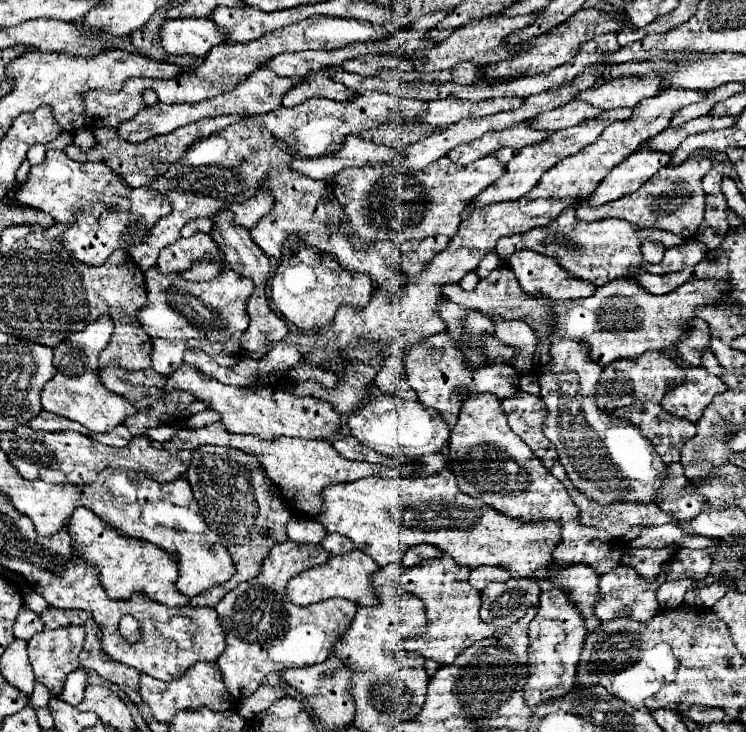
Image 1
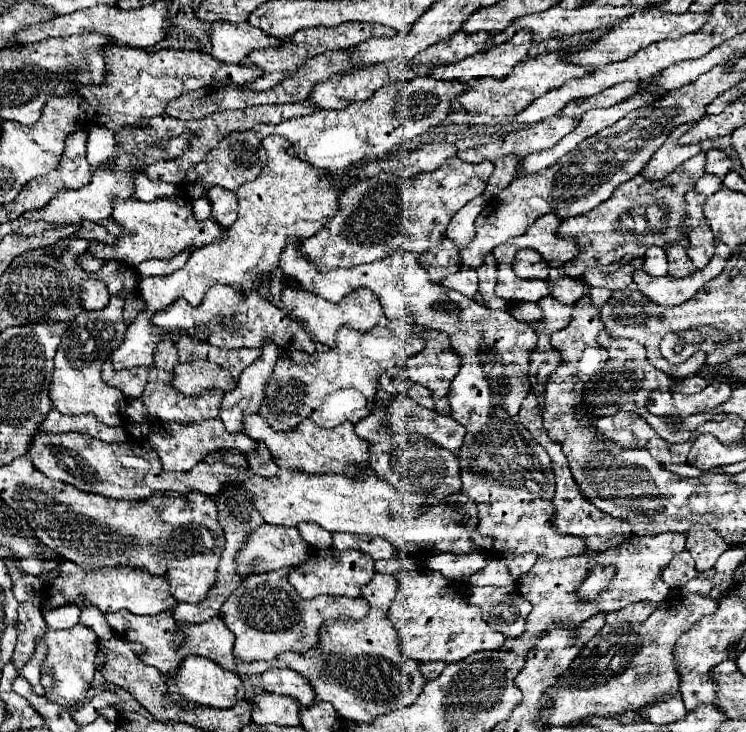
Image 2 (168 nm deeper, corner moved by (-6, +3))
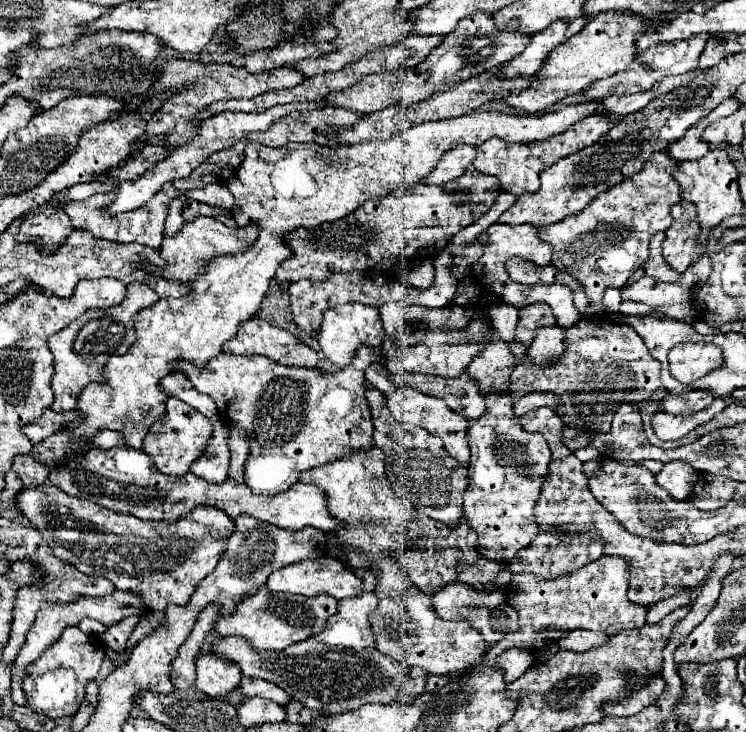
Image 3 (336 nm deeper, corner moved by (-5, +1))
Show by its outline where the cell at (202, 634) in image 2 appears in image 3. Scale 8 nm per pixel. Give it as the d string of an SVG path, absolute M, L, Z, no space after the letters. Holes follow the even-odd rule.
M364 592L362 596L342 600L338 614L326 622L320 634L288 646L284 652L254 652L244 638L226 636L212 642L210 654L238 664L246 678L268 680L284 688L294 700L324 714L350 712L364 704L392 704L410 678L404 662L384 656L376 648L374 630L368 620L376 608L378 596Z

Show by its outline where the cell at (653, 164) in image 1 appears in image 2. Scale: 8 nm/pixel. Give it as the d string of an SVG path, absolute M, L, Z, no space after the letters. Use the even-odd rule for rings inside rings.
M683 124L681 128L675 128L675 132L665 140L663 148L659 148L659 152L655 152L655 156L649 160L649 164L645 166L645 170L641 172L645 178L651 180L659 180L663 176L667 176L669 172L673 172L679 164L683 164L685 160L689 160L691 156L697 156L701 152L699 144L689 144L689 146L681 146L677 140L683 132L687 132L687 128L691 128L691 124Z

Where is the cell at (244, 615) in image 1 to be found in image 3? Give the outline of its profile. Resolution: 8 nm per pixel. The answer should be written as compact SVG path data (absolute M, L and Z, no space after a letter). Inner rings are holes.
M260 586L258 592L250 598L238 602L234 614L220 616L216 620L214 630L220 636L242 636L250 642L252 650L284 650L290 644L306 640L318 632L322 632L326 620L338 612L338 600L332 596L298 596L298 594L284 594L272 592L266 586Z

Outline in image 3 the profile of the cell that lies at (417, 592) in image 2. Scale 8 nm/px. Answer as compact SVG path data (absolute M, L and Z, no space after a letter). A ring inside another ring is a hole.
M372 446L372 450L352 450L352 454L344 454L342 458L310 468L300 474L300 480L322 486L328 494L328 510L348 524L334 534L344 544L356 546L374 556L376 564L372 568L378 576L374 592L378 594L380 604L370 616L370 624L376 634L378 650L408 666L420 666L430 674L454 674L476 666L488 652L490 644L484 642L482 634L470 622L450 622L436 616L430 596L424 596L424 592L411 582L395 560L395 555L402 553L399 550L418 548L418 544L402 536L410 522L414 518L432 518L444 524L442 512L440 518L436 518L438 508L420 506L418 514L416 508L414 513L414 506L408 500L398 498L390 490L390 482L384 474L384 452L378 446Z

